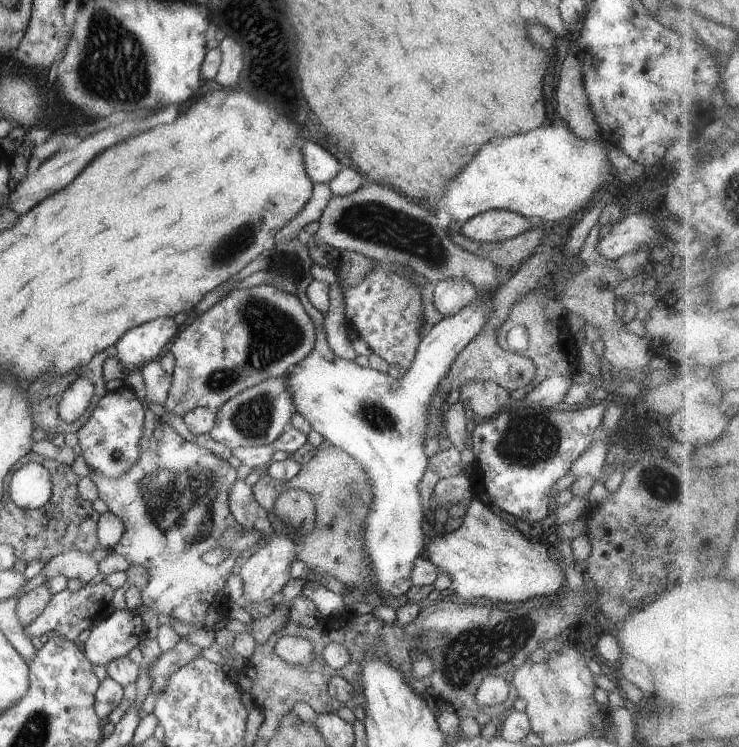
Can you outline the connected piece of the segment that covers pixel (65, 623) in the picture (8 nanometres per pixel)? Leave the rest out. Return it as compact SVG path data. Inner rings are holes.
M101 578L96 581L84 585L82 589L77 592L72 592L69 589L55 594L48 603L48 606L34 619L30 624L27 624L23 629L32 641L41 642L44 640L46 632L54 630L64 636L64 639L73 641L80 636L83 630L89 626L93 628L106 616L110 615L115 608L112 607L112 595L114 589Z

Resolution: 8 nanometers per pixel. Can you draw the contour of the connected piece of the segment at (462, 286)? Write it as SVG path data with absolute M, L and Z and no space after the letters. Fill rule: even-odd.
M447 278L435 284L432 302L442 316L456 314L464 305L480 297L480 290L468 279Z

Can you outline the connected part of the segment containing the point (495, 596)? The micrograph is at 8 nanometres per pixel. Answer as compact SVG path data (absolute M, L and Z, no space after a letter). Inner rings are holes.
M478 498L472 499L467 506L467 512L461 520L461 525L450 533L444 533L442 536L436 535L428 544L428 559L436 566L439 566L442 572L448 572L454 584L453 590L450 590L460 598L472 602L475 598L490 599L498 602L526 602L534 597L547 597L563 592L567 588L565 578L564 564L550 556L546 544L531 542L524 538L520 531L513 528L508 522L502 520L492 512L490 506L486 506Z

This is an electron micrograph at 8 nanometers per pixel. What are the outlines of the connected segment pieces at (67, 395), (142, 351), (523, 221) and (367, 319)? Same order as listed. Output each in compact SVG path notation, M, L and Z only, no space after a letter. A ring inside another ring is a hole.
M74 375L72 382L62 393L57 411L60 418L67 423L73 423L84 414L88 414L90 403L95 393L92 381L84 375Z
M160 317L127 330L116 343L118 360L120 360L127 373L136 369L140 370L147 362L158 359L162 350L166 348L166 344L172 340L172 336L177 335L178 330L174 317Z
M487 210L469 218L460 233L478 242L510 240L534 228L528 217L509 210Z
M374 261L372 271L368 273L363 282L351 288L344 288L345 280L342 280L332 269L328 269L328 267L312 263L310 274L312 274L314 281L320 281L327 285L340 283L343 288L348 328L354 330L360 339L367 342L373 352L378 354L382 360L386 360L388 364L402 366L402 368L405 368L407 371L415 359L415 354L422 338L421 326L424 324L424 307L421 301L421 290L413 280L408 282L408 280L400 278L400 276L396 274L388 273L384 268L381 268L381 266L376 266L376 262L378 261Z

